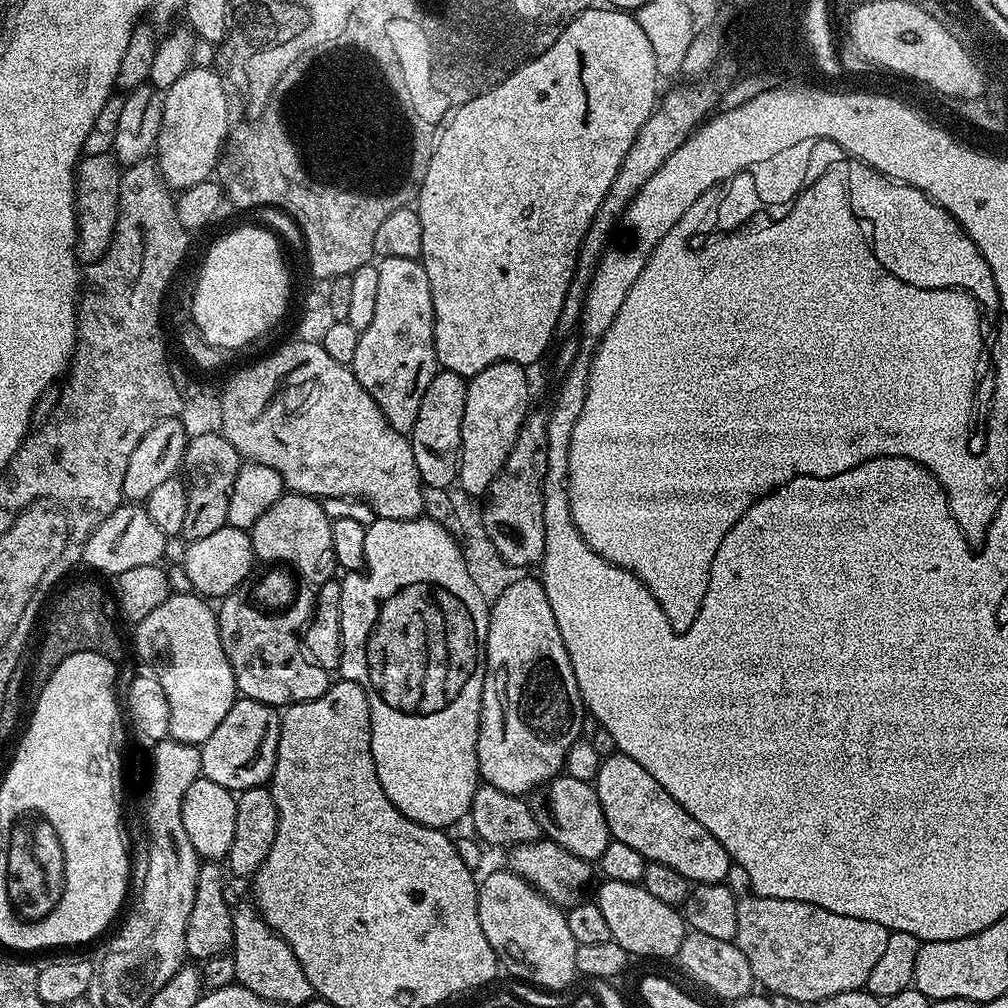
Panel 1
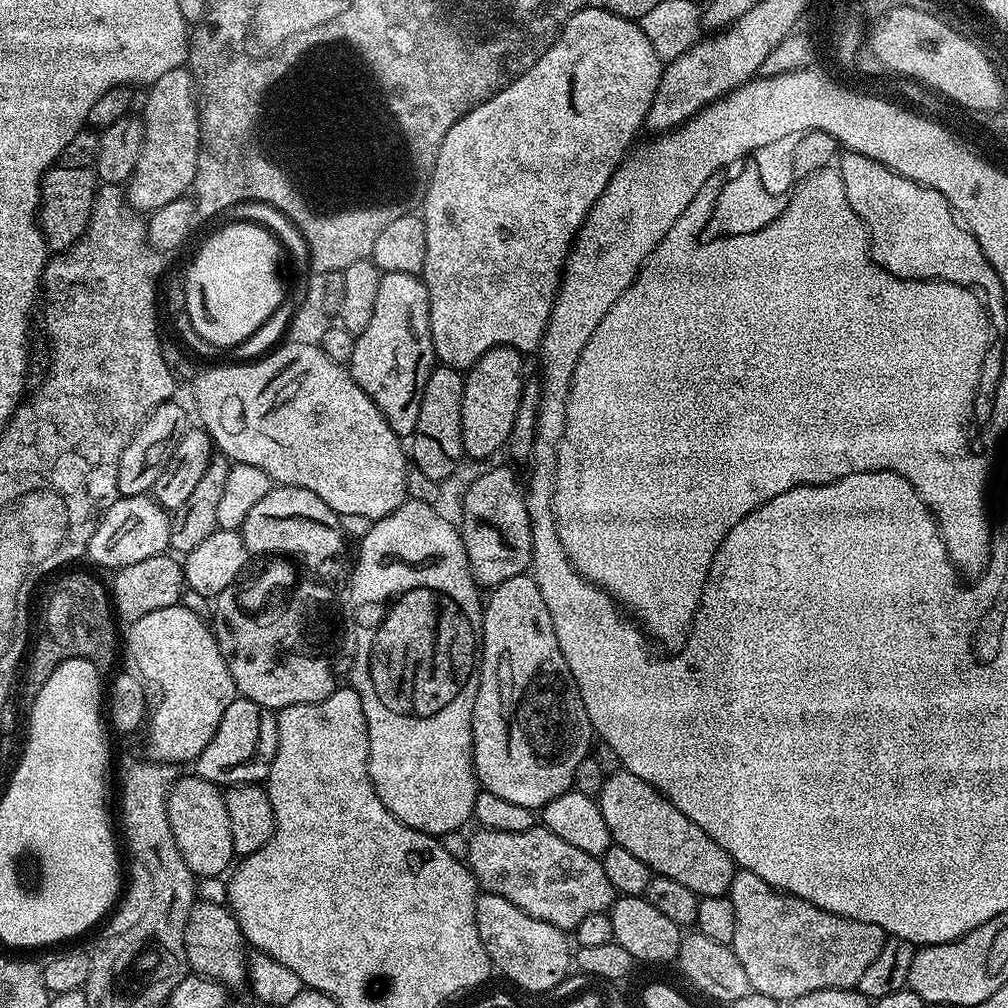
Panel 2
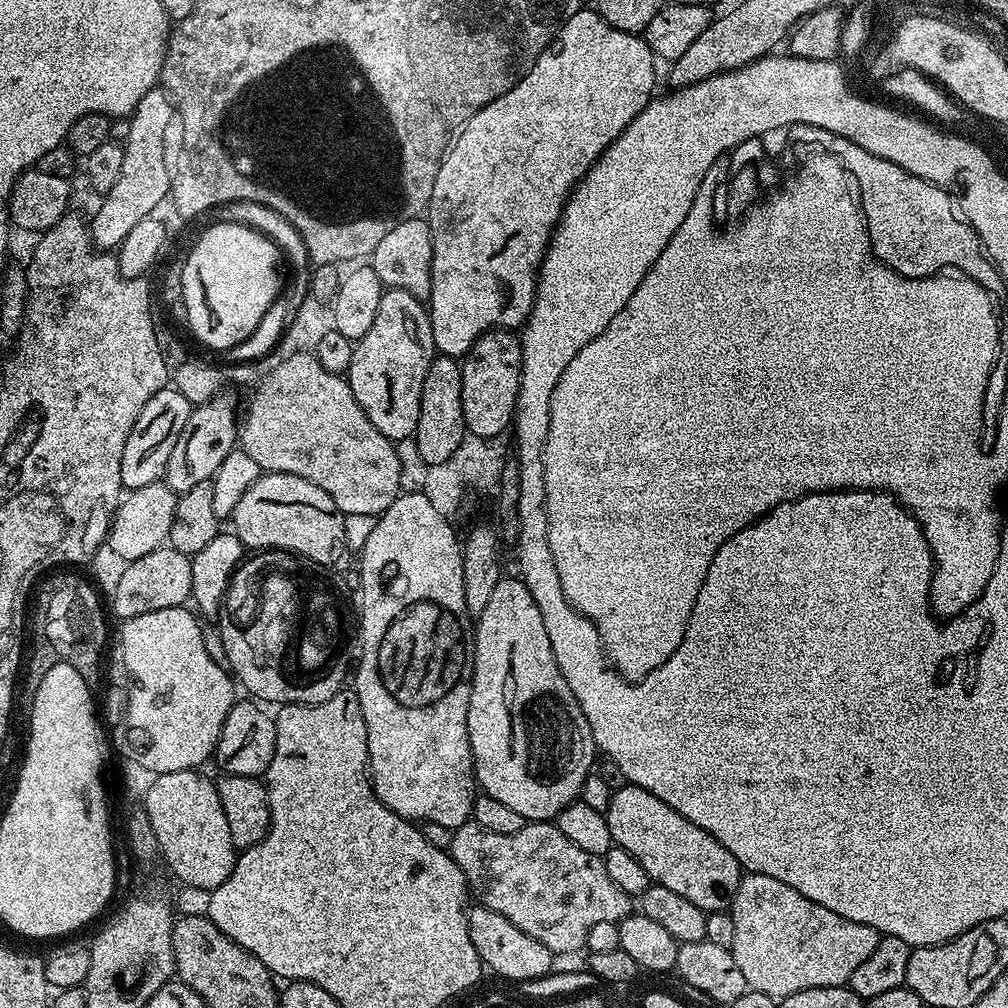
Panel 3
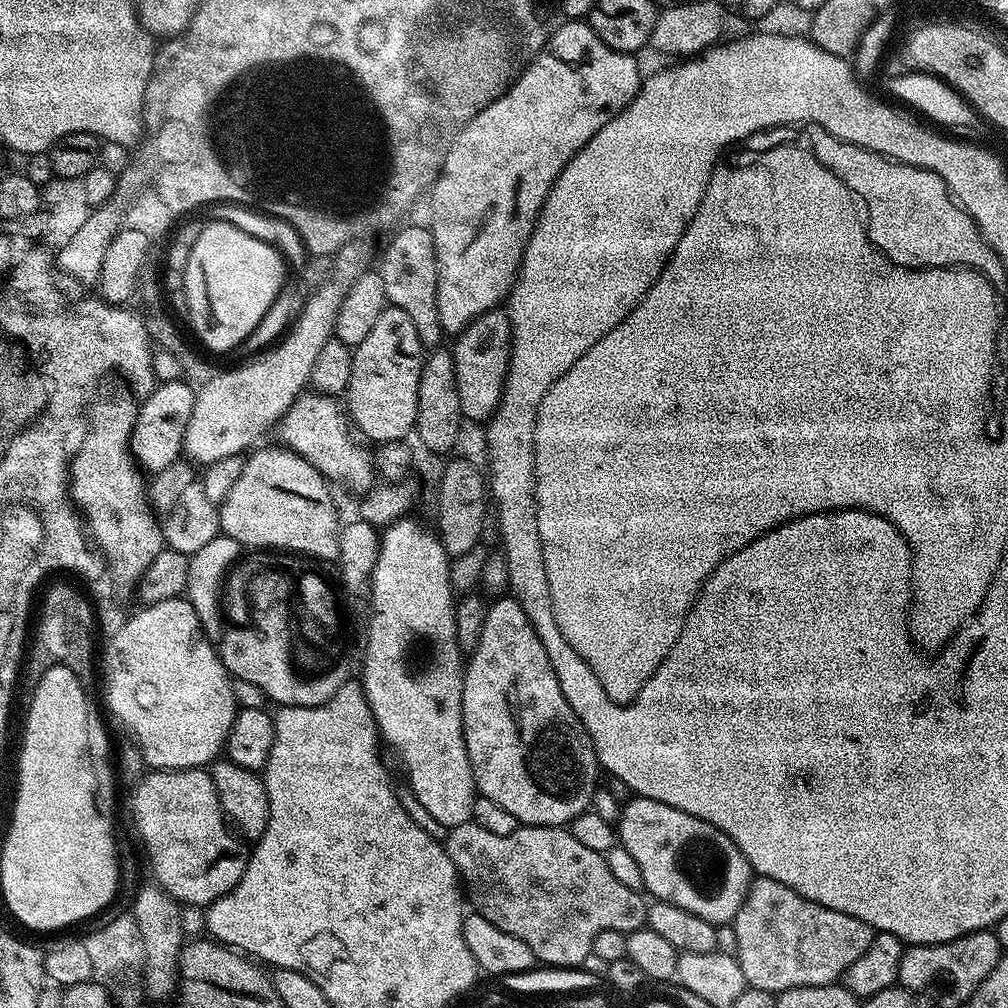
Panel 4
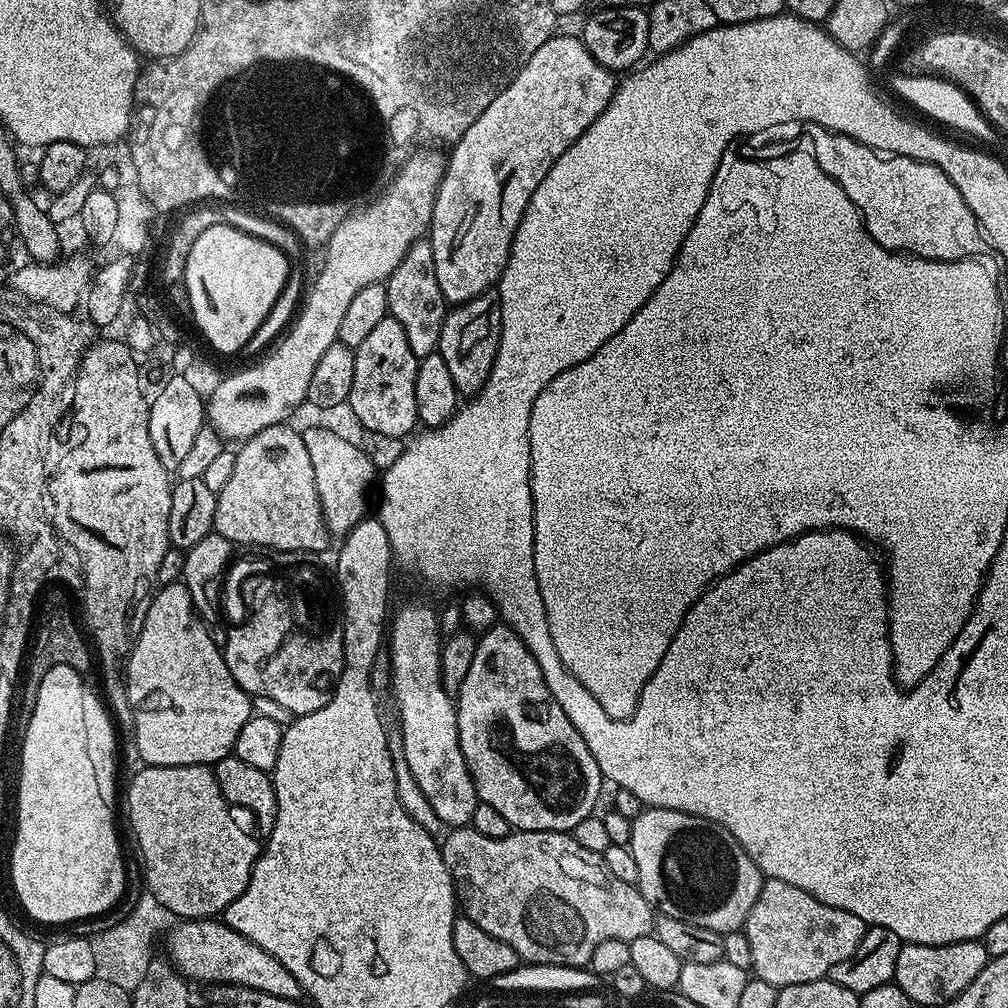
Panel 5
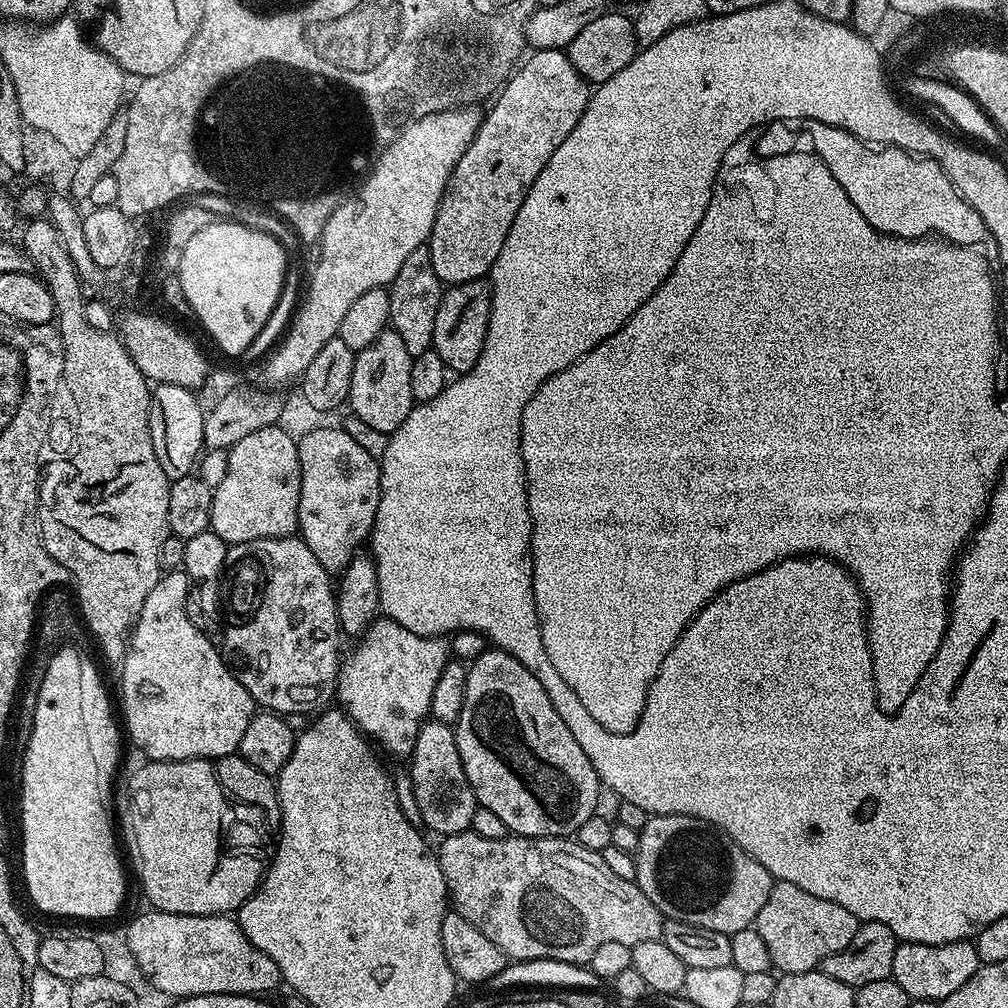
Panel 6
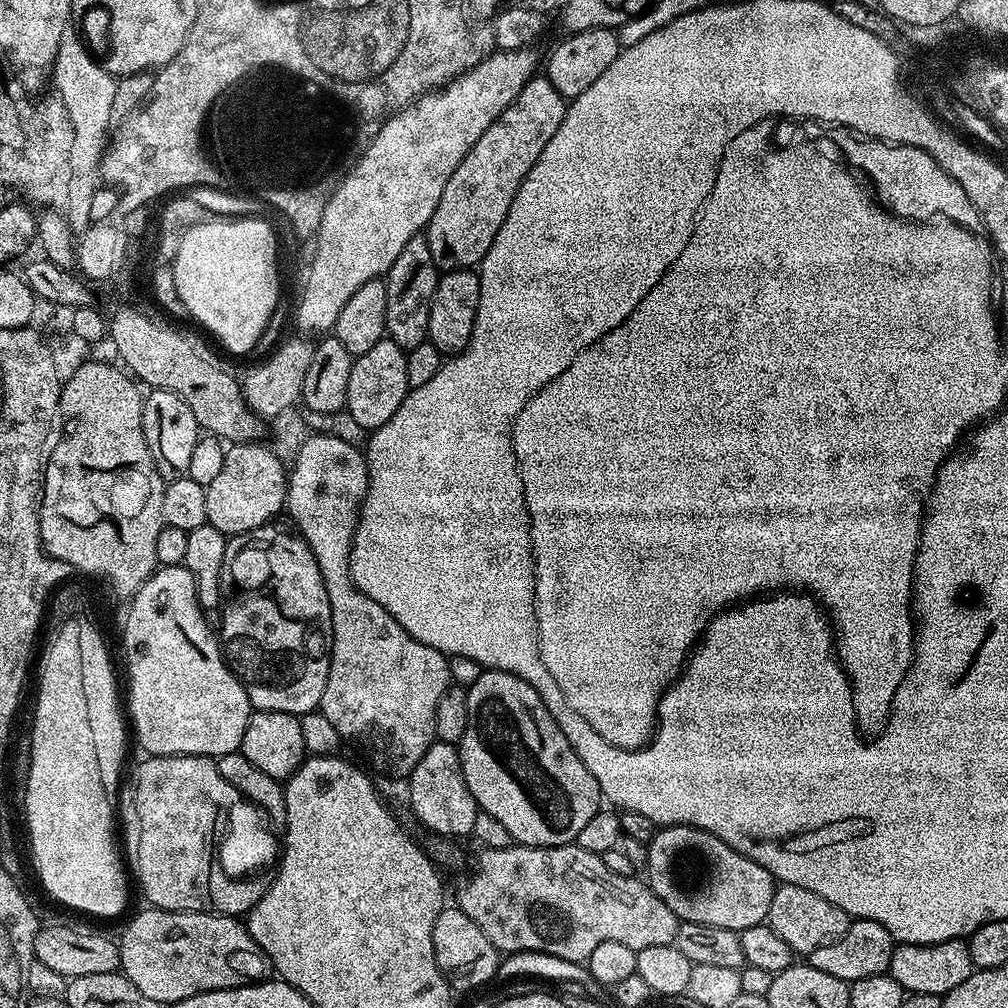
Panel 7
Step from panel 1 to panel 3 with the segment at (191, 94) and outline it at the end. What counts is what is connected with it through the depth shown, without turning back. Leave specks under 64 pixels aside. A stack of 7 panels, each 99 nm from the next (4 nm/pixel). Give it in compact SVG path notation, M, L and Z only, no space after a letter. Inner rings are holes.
M163 87L149 88L130 114L130 134L122 144L122 170L114 186L104 194L101 209L90 216L92 243L101 250L119 249L120 243L148 216L158 202L170 196L172 173L170 160L164 157L164 131L174 120L174 101Z

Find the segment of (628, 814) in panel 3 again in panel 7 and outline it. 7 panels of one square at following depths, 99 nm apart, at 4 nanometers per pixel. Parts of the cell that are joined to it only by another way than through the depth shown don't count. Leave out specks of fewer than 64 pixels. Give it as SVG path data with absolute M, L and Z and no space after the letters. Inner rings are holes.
M685 824L661 827L648 843L646 883L670 906L677 920L722 926L738 933L767 921L770 902L778 887L758 862L738 854L722 838Z

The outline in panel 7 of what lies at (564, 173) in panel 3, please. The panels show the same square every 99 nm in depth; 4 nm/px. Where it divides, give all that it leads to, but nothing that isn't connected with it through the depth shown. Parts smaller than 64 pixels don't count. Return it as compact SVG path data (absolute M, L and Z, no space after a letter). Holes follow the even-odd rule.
M537 74L522 86L518 98L492 123L490 130L474 142L470 154L450 174L450 182L446 182L446 190L442 190L442 198L438 198L438 206L426 229L437 269L459 272L479 265L494 242L494 234L506 222L518 186L530 174L530 166L538 162L538 154L546 150L546 142L554 138L554 130L562 126L565 107L564 96L558 94L547 75Z

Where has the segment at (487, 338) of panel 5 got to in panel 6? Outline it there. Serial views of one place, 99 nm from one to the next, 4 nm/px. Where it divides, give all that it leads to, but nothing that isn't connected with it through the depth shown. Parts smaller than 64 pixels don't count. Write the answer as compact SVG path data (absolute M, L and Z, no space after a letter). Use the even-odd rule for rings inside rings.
M481 278L453 284L443 289L438 306L438 315L434 318L434 338L431 351L442 358L449 373L463 374L471 370L482 354L486 342L486 330L490 326L492 309L492 289L487 279Z

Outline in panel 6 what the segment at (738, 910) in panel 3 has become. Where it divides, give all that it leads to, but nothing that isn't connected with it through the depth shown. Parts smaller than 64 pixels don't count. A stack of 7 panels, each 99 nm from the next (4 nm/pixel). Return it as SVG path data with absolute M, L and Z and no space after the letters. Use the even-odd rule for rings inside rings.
M775 881L770 890L770 898L766 898L766 906L758 910L755 927L762 934L762 942L766 942L766 950L770 950L773 969L781 973L811 972L819 969L820 963L830 954L838 954L838 950L846 950L860 929L862 921L850 910L838 906L838 902L826 902L826 898L814 898L814 894L806 894L799 886L790 882Z

